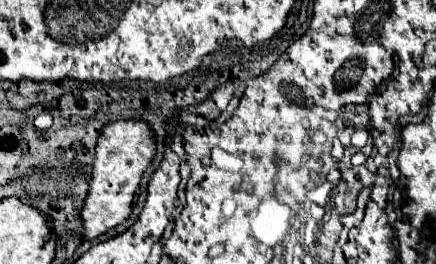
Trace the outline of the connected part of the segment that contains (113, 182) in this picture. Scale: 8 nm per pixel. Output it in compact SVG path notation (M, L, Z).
M116 120L100 130L100 138L96 142L96 154L92 160L90 190L80 210L82 240L92 240L104 234L106 230L122 224L130 216L134 198L138 194L140 178L146 166L150 166L154 152L156 144L152 138L152 130L144 120Z

